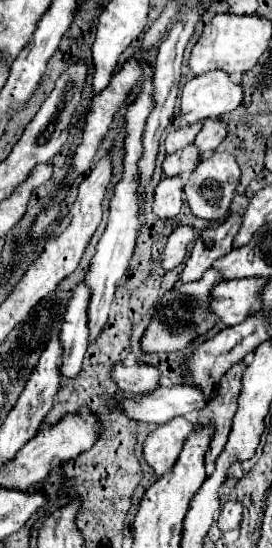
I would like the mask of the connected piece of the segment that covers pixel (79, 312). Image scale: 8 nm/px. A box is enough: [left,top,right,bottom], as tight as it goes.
[61,283,89,383]

